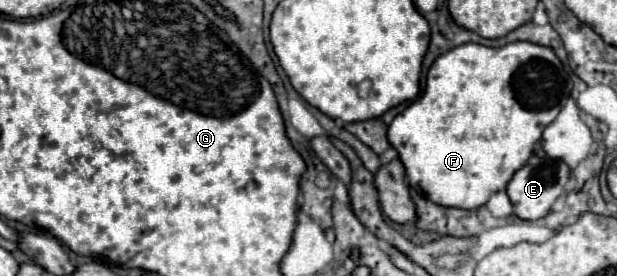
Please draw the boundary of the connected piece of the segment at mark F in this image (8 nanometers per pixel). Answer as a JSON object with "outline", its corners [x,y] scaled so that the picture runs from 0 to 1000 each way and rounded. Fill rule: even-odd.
{"outline":[[[830,152],[817,174],[749,159],[703,217],[684,348],[635,435],[629,507],[648,558],[665,674],[684,681],[713,746],[778,754],[794,725],[794,703],[817,688],[833,623],[856,587],[878,471],[898,442],[924,333],[927,297],[888,167],[862,152]]]}

